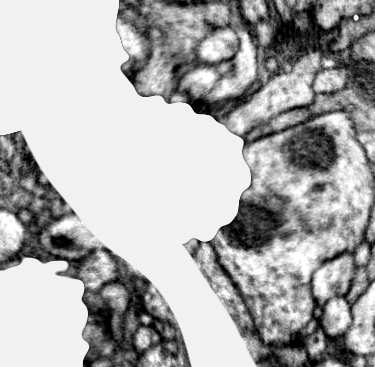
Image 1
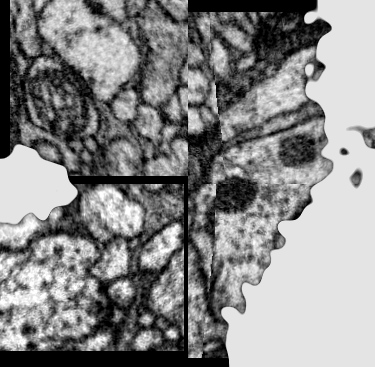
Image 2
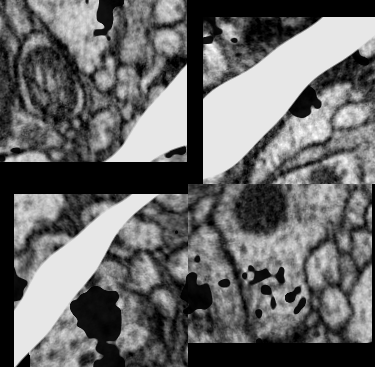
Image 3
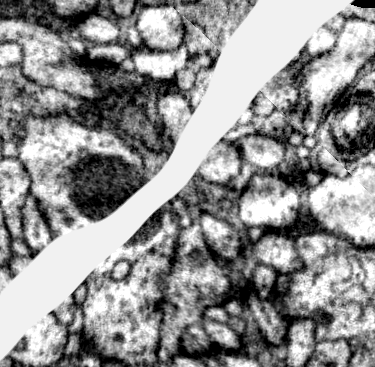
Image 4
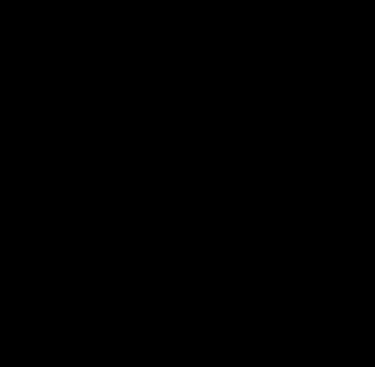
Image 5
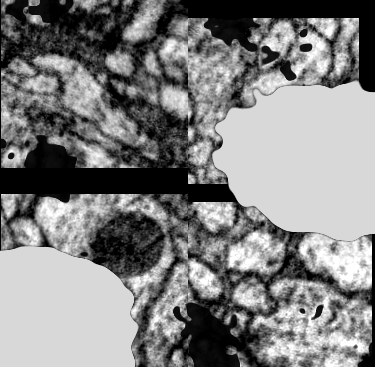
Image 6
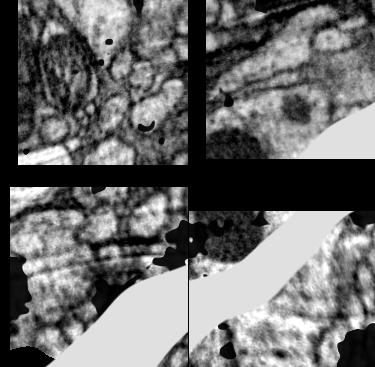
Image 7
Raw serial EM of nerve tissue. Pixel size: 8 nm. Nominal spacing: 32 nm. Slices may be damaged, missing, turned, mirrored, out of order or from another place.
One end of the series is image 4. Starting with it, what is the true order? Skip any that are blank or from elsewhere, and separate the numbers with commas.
4, 6, 7, 2, 3, 1

